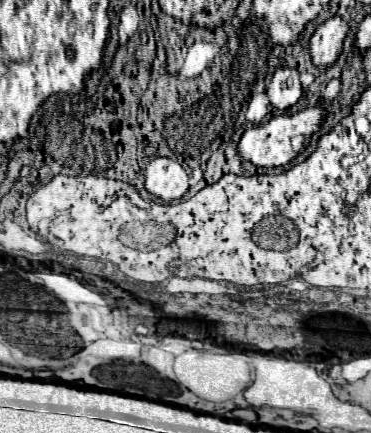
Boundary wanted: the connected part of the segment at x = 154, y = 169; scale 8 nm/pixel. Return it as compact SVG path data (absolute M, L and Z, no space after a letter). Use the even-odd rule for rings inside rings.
M155 157L145 169L145 189L163 201L175 201L187 193L189 175L179 161Z

